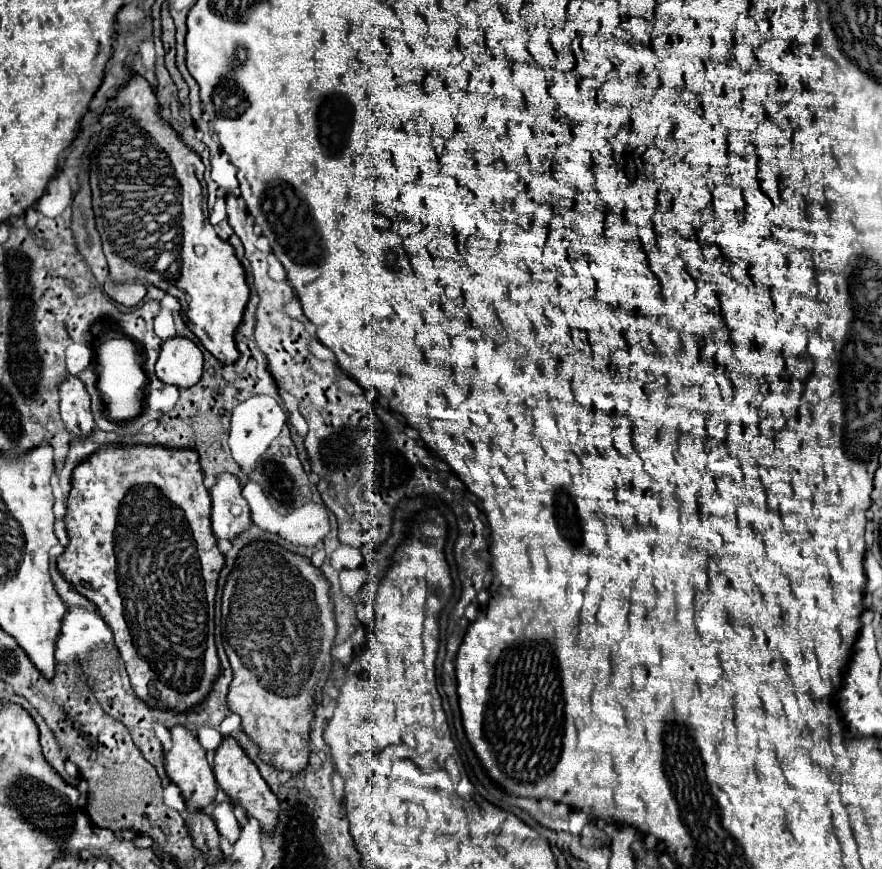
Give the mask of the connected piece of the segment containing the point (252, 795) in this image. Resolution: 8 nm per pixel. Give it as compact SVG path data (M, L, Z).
M224 737L222 745L214 753L214 775L216 775L218 787L228 795L228 799L234 805L240 805L248 817L256 819L264 833L272 835L272 831L276 829L276 821L278 821L280 803L272 795L272 791L268 791L268 785L264 783L264 779L258 773L256 765L244 755L240 745L232 737Z

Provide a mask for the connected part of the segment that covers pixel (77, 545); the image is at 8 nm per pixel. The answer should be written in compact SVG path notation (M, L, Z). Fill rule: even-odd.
M144 445L100 449L98 453L94 453L90 459L86 459L74 469L72 491L68 497L68 511L66 511L66 531L68 531L70 543L66 551L58 557L60 575L70 585L74 585L74 589L80 595L84 595L88 601L92 601L98 607L100 617L112 629L116 647L126 663L126 671L136 697L154 709L166 709L176 713L184 713L200 705L206 699L206 695L212 691L212 685L220 675L220 659L214 643L214 603L216 603L218 575L224 567L224 557L218 551L218 539L216 535L212 535L212 529L210 529L210 495L202 479L204 477L200 471L198 455L192 449L168 451L164 447L144 447Z

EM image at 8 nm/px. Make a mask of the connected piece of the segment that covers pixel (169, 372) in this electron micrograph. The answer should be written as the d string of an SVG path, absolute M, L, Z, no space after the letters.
M174 337L162 343L156 375L166 385L186 389L200 381L202 361L202 351L190 339Z

